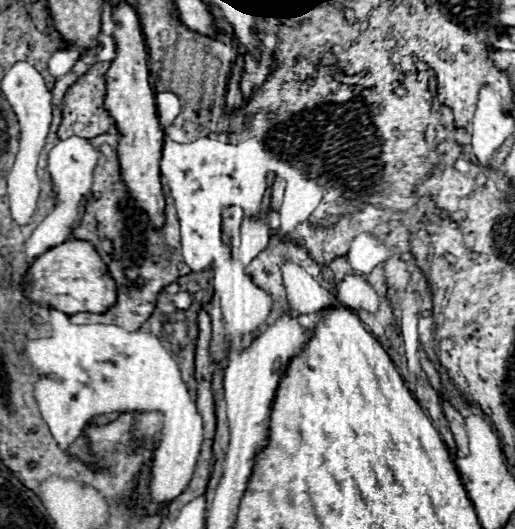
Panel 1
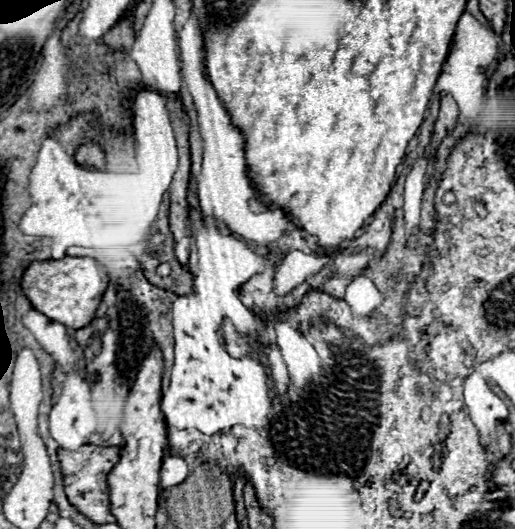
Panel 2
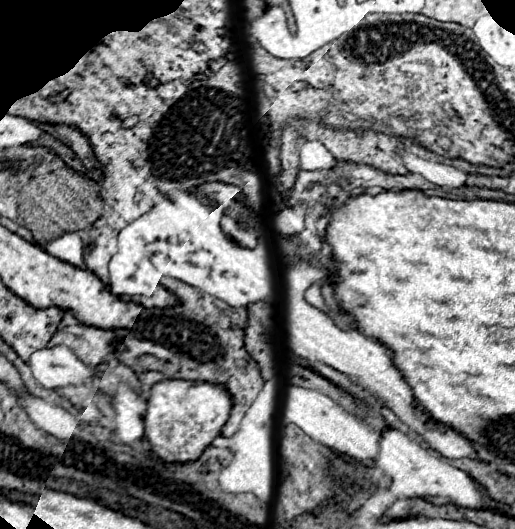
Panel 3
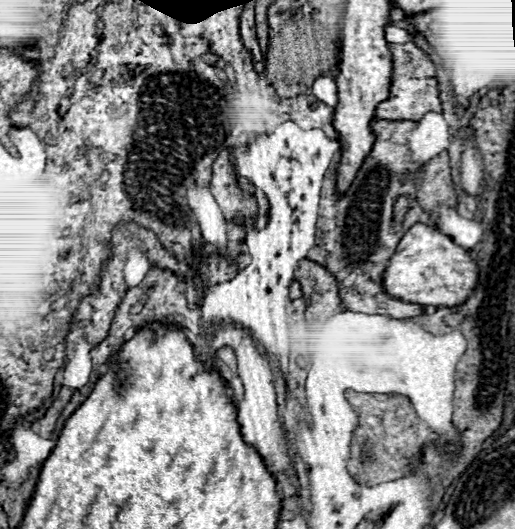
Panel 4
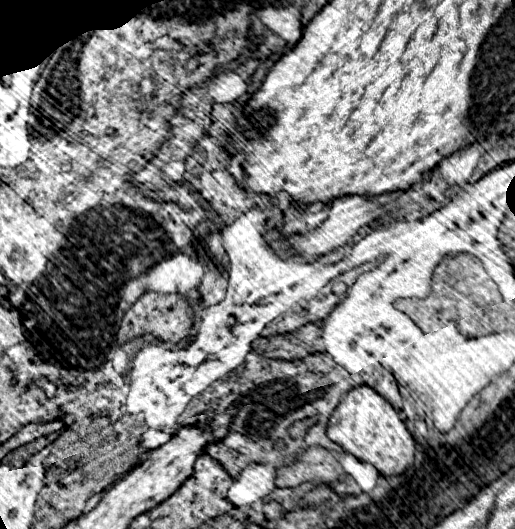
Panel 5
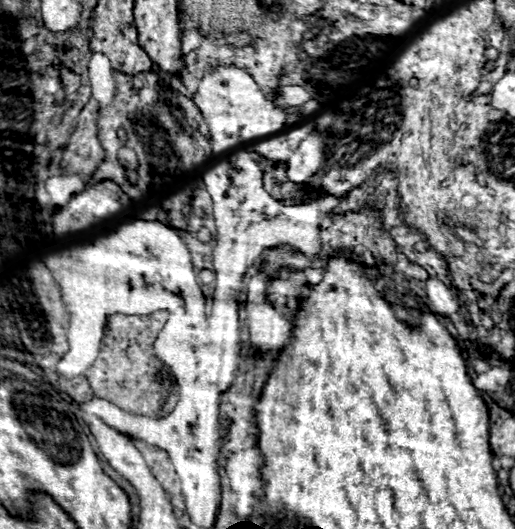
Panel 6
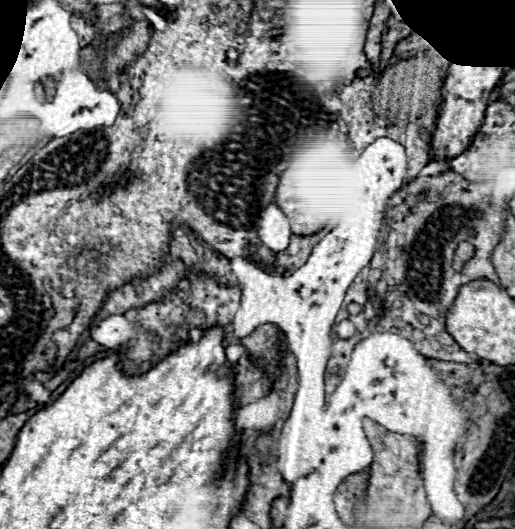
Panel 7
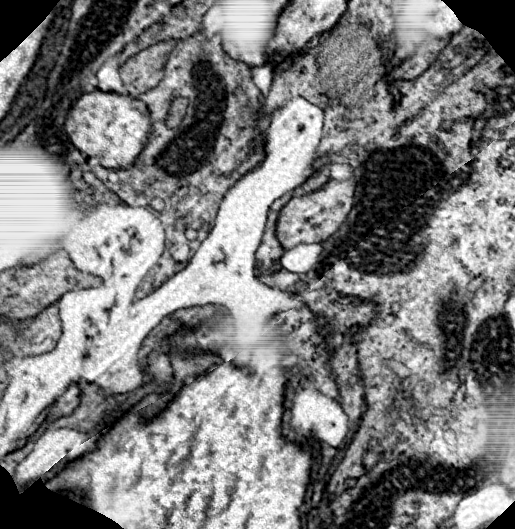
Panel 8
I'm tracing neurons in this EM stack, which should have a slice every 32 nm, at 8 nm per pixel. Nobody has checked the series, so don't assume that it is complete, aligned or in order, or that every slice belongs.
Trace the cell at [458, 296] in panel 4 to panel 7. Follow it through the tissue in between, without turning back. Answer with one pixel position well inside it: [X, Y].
[485, 321]

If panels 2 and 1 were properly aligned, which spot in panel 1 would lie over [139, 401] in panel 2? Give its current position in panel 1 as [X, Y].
[138, 170]

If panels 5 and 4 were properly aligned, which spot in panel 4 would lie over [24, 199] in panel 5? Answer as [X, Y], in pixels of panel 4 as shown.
[78, 146]

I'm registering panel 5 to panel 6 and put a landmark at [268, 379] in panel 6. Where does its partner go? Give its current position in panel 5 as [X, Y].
[384, 189]

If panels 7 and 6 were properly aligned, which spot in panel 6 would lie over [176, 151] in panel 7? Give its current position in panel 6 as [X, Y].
[418, 102]

